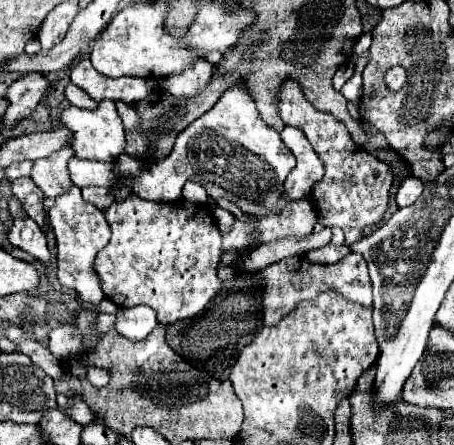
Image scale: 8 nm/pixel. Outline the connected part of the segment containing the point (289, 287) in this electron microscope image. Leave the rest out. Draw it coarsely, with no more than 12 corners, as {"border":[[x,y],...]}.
{"border":[[361,254],[337,264],[283,258],[267,266],[263,322],[275,326],[321,292],[371,308]]}

